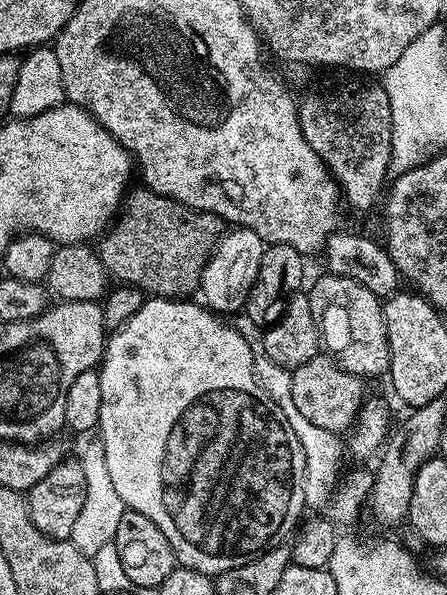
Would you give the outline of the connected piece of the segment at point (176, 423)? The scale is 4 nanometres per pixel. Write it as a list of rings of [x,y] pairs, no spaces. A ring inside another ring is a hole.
[[[146,298],[145,303],[139,309],[139,313],[135,313],[135,317],[128,319],[122,327],[116,328],[116,330],[108,336],[105,345],[105,354],[99,364],[101,380],[103,381],[103,409],[99,409],[99,438],[106,449],[107,468],[111,475],[112,484],[115,485],[115,490],[121,496],[126,508],[131,511],[143,513],[143,517],[151,517],[151,521],[155,521],[155,525],[159,525],[163,537],[167,537],[167,541],[173,550],[173,555],[180,566],[190,567],[192,571],[198,571],[204,575],[216,577],[222,575],[227,569],[235,569],[239,565],[247,565],[251,560],[258,559],[259,556],[264,555],[269,548],[278,547],[279,544],[286,542],[286,540],[298,530],[299,524],[302,522],[301,514],[306,514],[307,511],[305,505],[305,474],[307,473],[307,461],[303,453],[303,445],[299,445],[299,437],[295,437],[295,429],[291,429],[287,417],[283,417],[283,409],[279,409],[279,405],[275,405],[275,401],[271,401],[268,393],[261,388],[261,382],[257,380],[257,371],[253,367],[253,354],[247,345],[247,341],[243,341],[243,337],[234,329],[232,322],[225,320],[224,323],[224,321],[221,320],[224,318],[222,318],[220,314],[210,311],[208,307],[202,305],[200,302],[197,302],[198,304],[189,302],[193,301],[190,301],[188,298]]]

